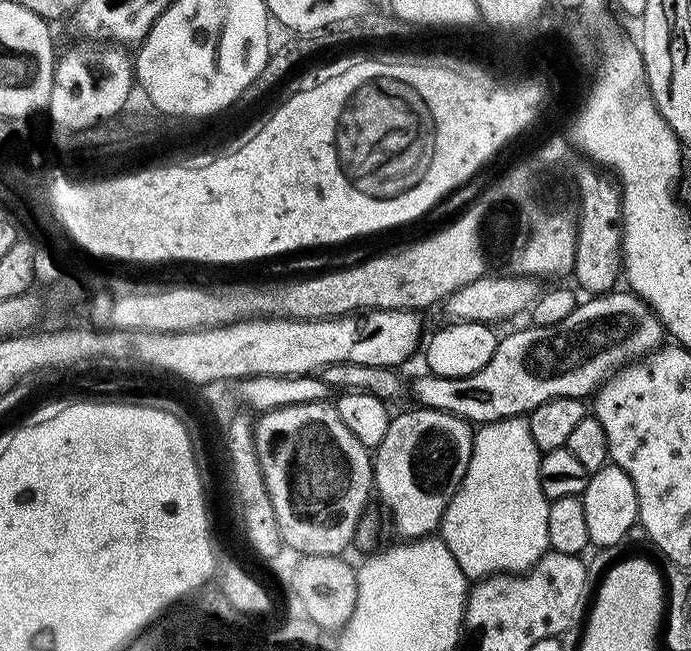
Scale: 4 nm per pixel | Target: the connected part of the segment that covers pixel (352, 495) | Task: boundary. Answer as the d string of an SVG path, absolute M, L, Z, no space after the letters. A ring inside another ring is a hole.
M331 403L281 406L255 421L262 478L283 543L300 556L340 556L356 540L364 507L374 496L374 460L350 434Z

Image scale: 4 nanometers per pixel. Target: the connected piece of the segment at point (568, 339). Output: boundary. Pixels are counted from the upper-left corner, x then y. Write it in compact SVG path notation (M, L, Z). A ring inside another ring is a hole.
M613 290L607 295L593 295L586 302L577 303L576 309L562 322L549 328L527 326L512 332L509 336L501 335L496 341L494 358L474 374L466 378L442 378L423 374L412 384L416 395L415 403L425 408L449 412L467 420L473 426L493 424L511 416L524 416L532 412L542 402L550 402L563 396L588 398L609 380L615 372L634 360L642 360L649 352L655 352L666 340L666 329L656 317L656 313L631 290Z

